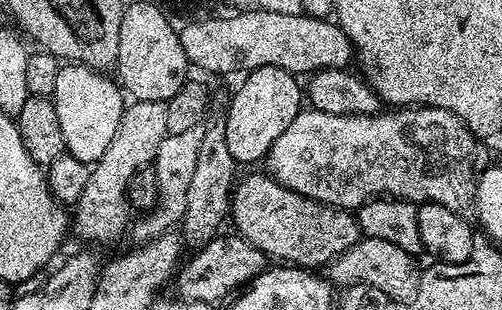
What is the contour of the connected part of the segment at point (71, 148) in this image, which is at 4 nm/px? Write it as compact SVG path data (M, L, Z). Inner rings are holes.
M63 63L56 74L56 90L52 97L66 152L91 166L102 157L104 150L108 150L112 138L116 138L116 126L120 126L124 107L123 89L106 76L109 75L83 64Z

